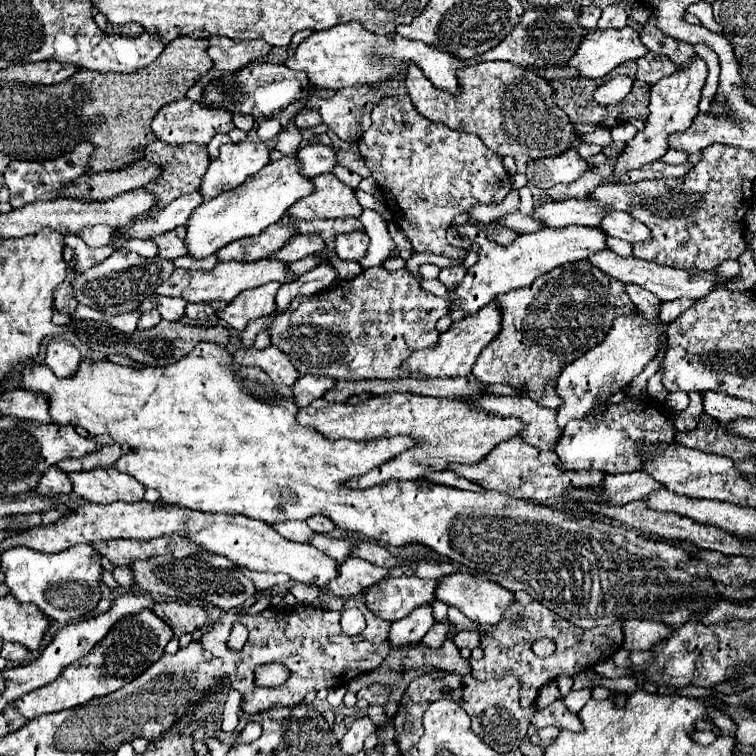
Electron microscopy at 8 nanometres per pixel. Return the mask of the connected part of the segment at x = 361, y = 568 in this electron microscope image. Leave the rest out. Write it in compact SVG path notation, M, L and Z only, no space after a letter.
M351 558L339 566L339 576L331 580L327 588L333 596L349 598L379 584L379 580L387 578L387 574L389 574L387 568L379 568L361 558Z

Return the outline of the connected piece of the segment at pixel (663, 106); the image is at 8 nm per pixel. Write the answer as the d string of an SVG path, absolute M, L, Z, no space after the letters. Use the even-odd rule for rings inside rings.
M693 58L691 64L687 66L687 70L679 68L675 74L659 80L651 88L651 104L649 104L651 114L647 116L645 128L633 140L627 142L621 156L617 158L615 170L613 170L615 182L619 180L619 176L623 176L623 172L641 168L643 164L655 162L661 156L665 156L665 152L669 150L667 138L671 134L685 132L693 124L693 118L699 114L699 102L701 102L701 90L705 86L705 78L707 78L707 64L701 58Z

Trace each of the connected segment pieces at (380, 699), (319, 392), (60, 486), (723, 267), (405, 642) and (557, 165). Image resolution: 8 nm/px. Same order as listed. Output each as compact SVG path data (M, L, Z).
M371 684L369 688L359 690L359 692L357 692L357 698L367 700L369 706L373 706L373 704L385 706L385 704L389 702L389 692L391 692L389 686L383 686L383 684Z
M301 376L295 382L295 386L293 386L293 390L295 390L295 402L301 404L301 406L307 406L313 400L323 398L323 394L327 390L331 390L331 386L335 386L335 384L337 382L329 380L327 376L319 376L319 378L315 378L315 376Z
M51 466L45 474L43 480L39 482L39 486L35 488L37 494L41 496L57 496L57 494L69 494L71 488L71 480L67 478L67 472L63 472L59 466Z
M727 260L716 268L717 275L721 282L732 278L739 273L740 266L737 260Z
M423 606L423 608L417 608L415 612L411 612L411 616L395 620L389 628L387 640L389 640L391 648L419 644L419 640L425 636L425 632L431 626L433 626L433 610L431 610L431 606Z
M571 148L553 158L531 160L527 164L527 180L535 188L551 188L559 182L573 182L581 178L587 170L587 162L581 160L575 148Z

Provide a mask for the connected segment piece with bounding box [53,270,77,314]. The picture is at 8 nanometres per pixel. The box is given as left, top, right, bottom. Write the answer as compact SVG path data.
M71 270L67 272L67 278L63 280L63 284L59 284L59 288L55 290L55 296L53 296L55 310L65 312L65 314L73 314L77 308L77 300L75 300L75 296L71 296L69 288L71 288Z

